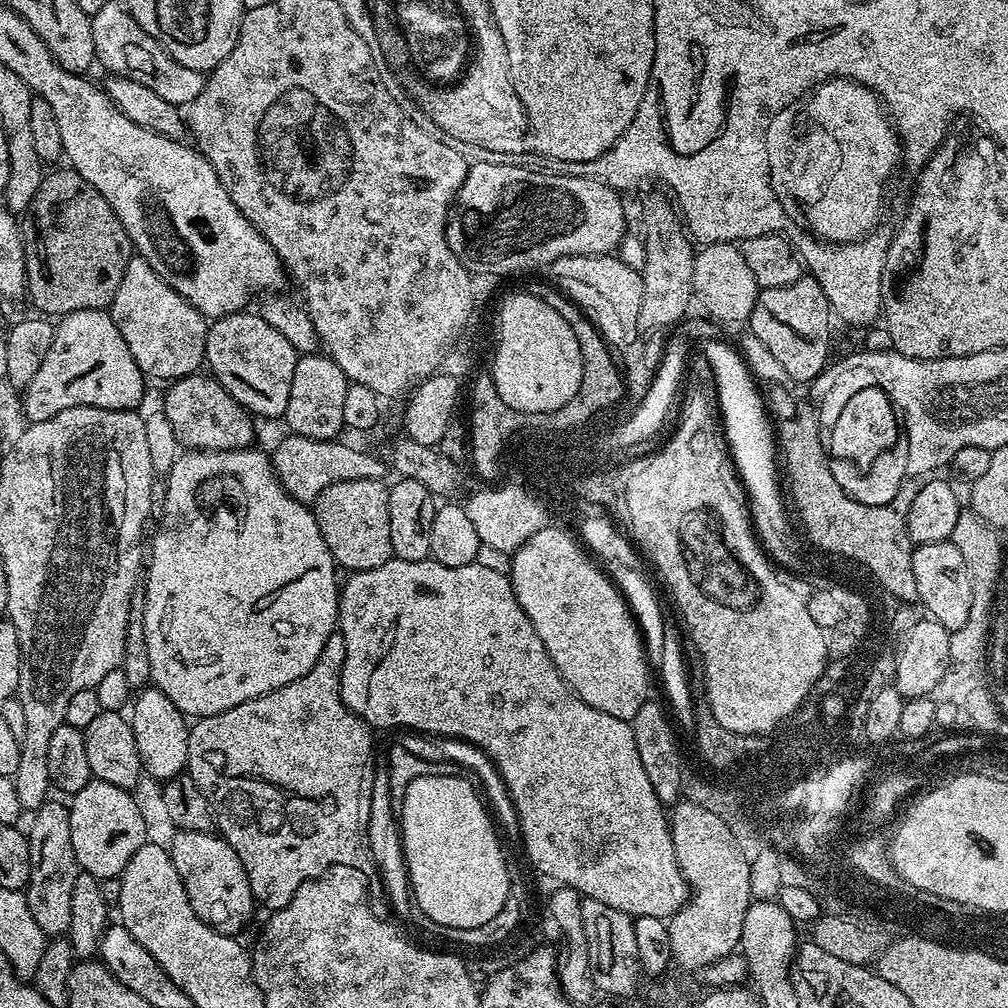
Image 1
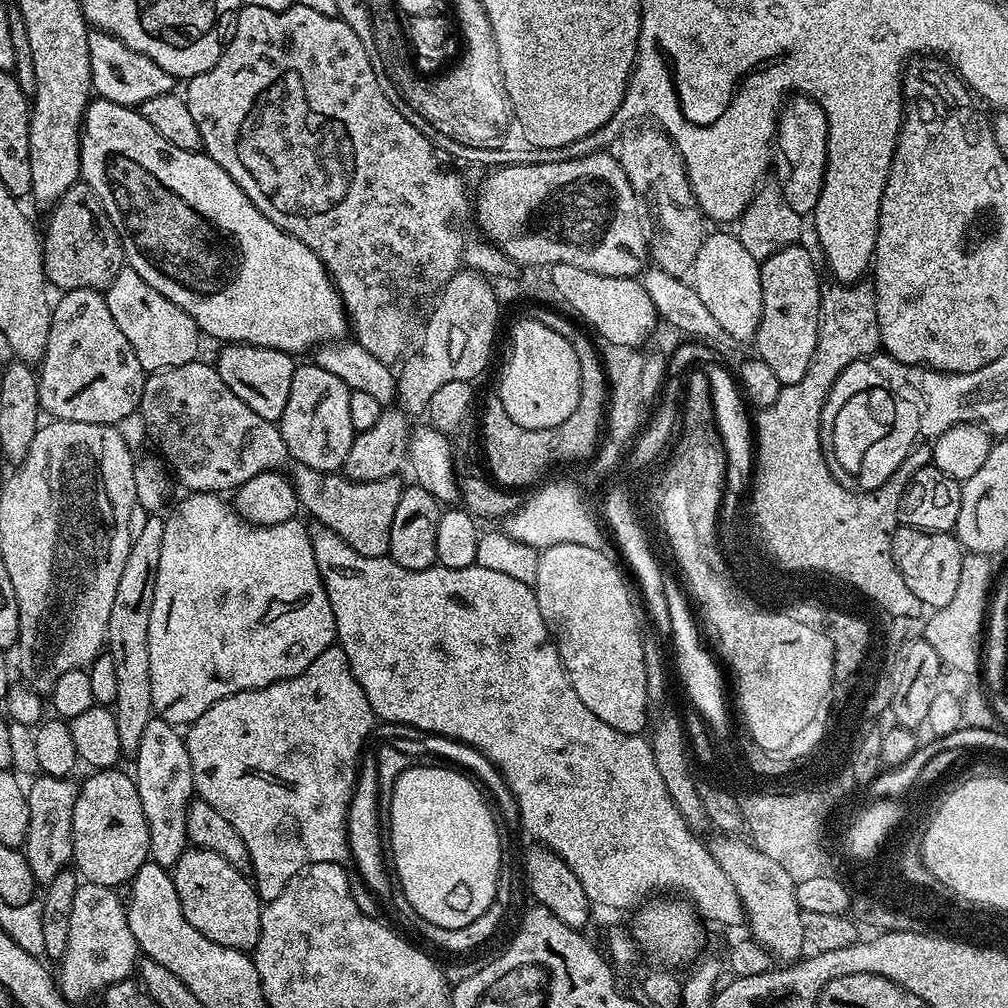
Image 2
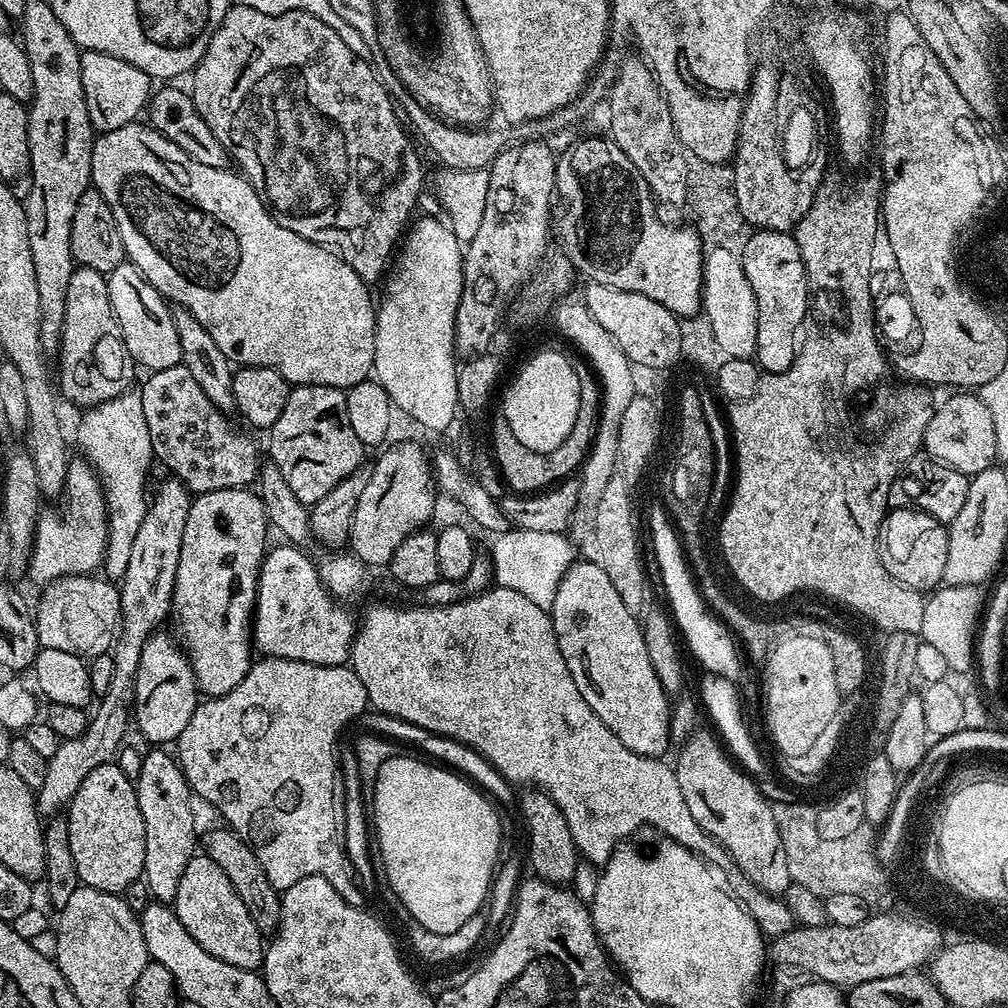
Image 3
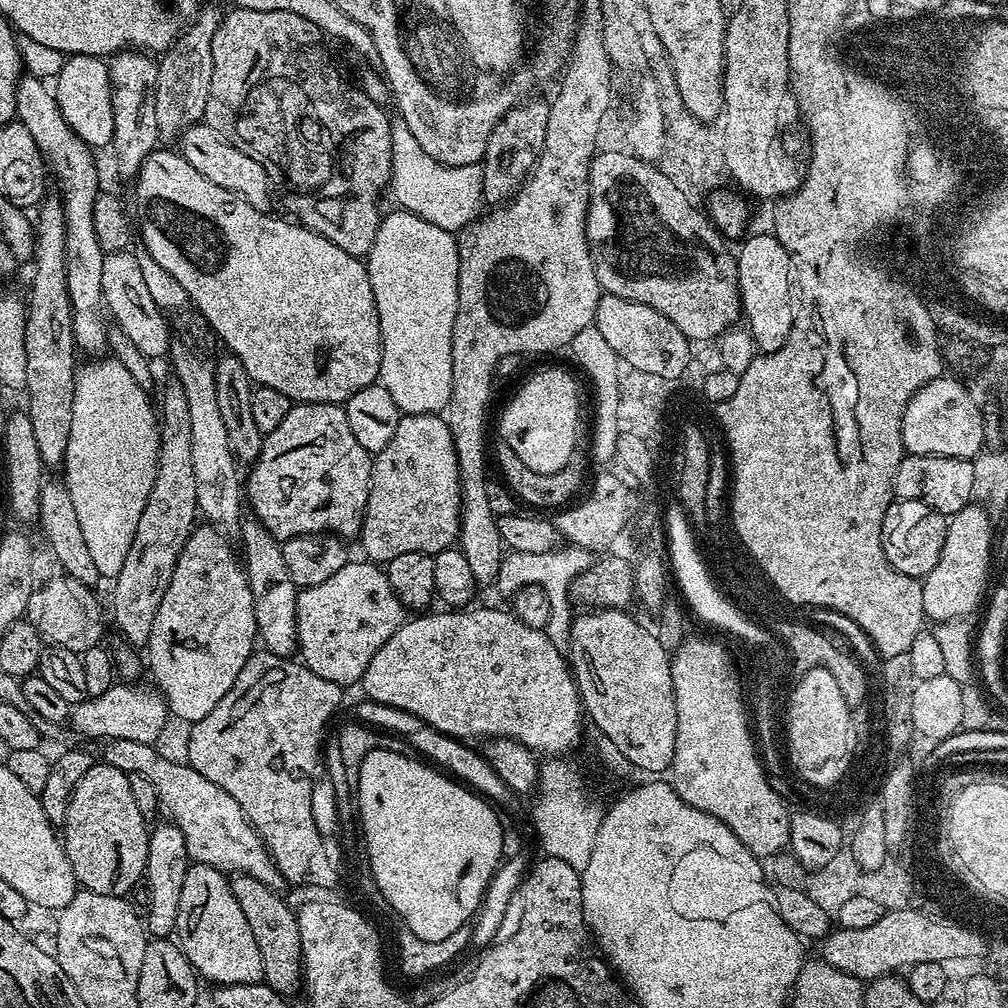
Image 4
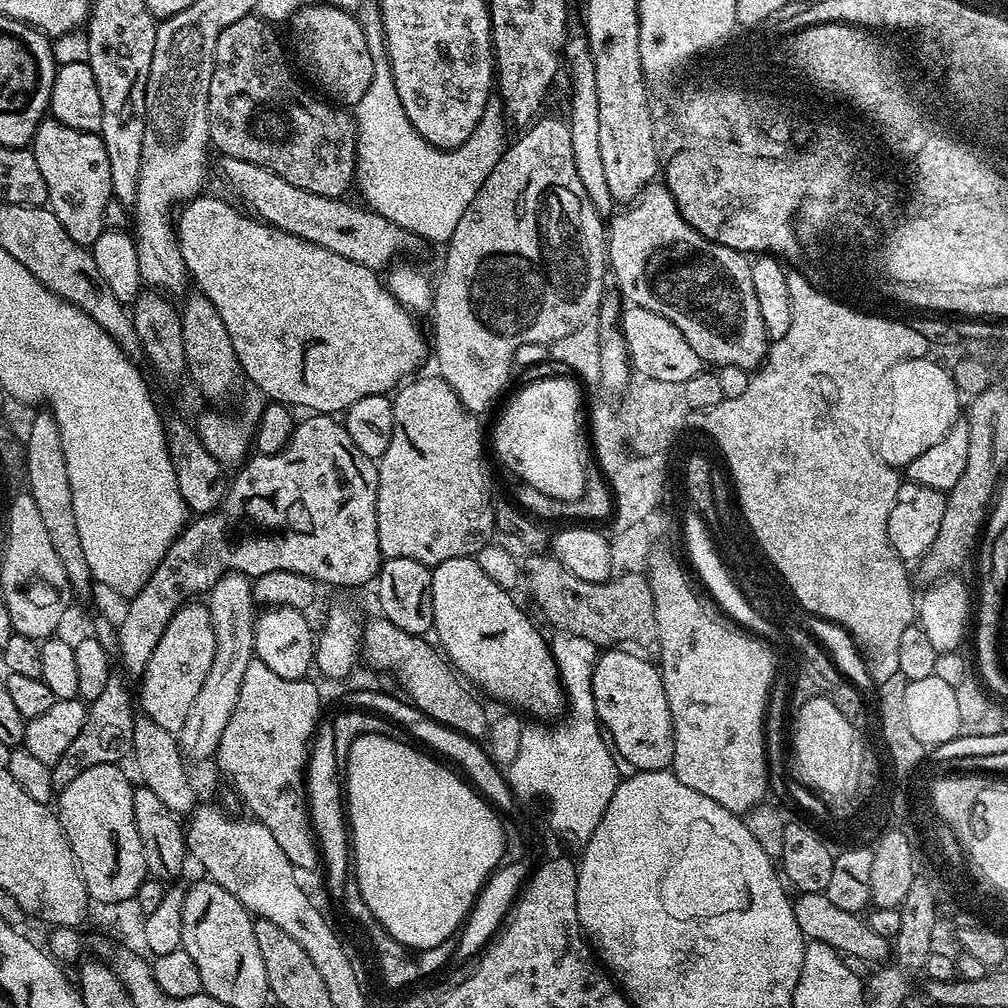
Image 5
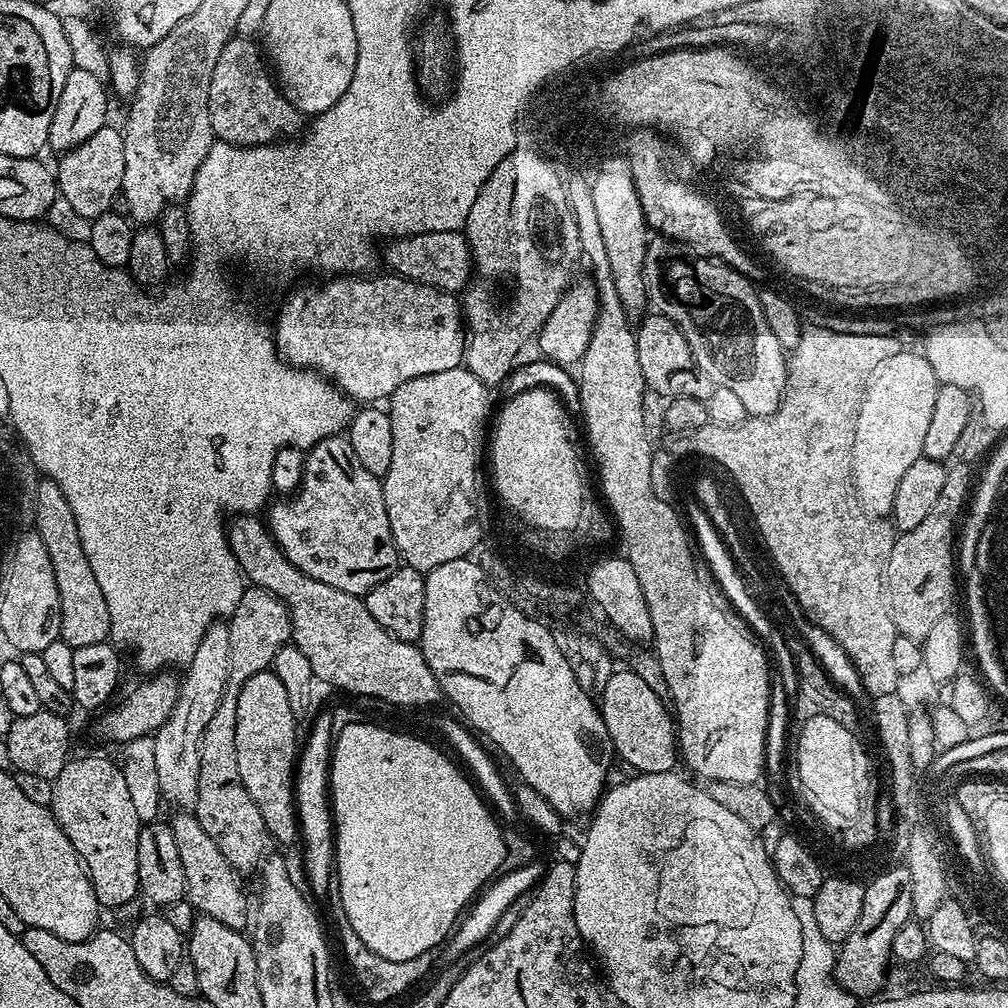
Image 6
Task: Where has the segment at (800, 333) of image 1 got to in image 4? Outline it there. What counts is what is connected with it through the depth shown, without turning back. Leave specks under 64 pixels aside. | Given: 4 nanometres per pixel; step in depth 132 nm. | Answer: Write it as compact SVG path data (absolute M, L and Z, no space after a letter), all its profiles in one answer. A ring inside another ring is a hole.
M752 234L744 242L740 252L735 253L742 320L752 336L752 341L756 343L757 349L761 353L773 352L782 347L790 338L792 323L796 317L792 259L786 246L782 246L782 242L778 242L776 236Z

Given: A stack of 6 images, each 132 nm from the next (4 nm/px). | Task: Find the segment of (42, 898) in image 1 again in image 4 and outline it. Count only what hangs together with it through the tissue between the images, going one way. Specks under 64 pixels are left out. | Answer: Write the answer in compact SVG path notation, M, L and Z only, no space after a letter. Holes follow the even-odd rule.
M168 378L164 389L160 392L158 427L160 449L156 459L154 486L146 498L142 518L138 518L138 526L134 530L134 542L130 542L126 562L122 562L122 570L118 570L118 574L114 577L113 584L116 585L112 588L112 620L116 623L117 630L125 636L121 637L132 646L147 645L150 630L154 627L154 614L158 614L158 605L162 603L162 594L166 594L166 586L170 586L170 578L174 574L178 558L188 544L188 536L198 520L194 490L194 462L190 459L190 405L186 402L186 390L182 390L182 386L174 378Z

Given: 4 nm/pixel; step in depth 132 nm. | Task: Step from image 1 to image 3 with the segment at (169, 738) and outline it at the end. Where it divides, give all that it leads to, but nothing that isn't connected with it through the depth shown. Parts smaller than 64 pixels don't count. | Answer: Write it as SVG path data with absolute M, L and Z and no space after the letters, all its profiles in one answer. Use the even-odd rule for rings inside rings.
M148 751L152 752L143 753L141 772L134 781L138 810L142 810L142 826L146 826L146 862L142 879L153 901L172 902L178 894L178 882L182 882L182 870L186 870L198 848L196 816L192 813L194 793L171 751Z

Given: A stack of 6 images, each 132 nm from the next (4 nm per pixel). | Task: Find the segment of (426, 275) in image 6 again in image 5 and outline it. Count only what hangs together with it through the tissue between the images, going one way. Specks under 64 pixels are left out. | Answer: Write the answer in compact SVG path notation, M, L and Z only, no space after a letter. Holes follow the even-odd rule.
M229 156L223 157L219 162L221 170L240 187L245 202L253 208L251 211L264 223L271 224L273 228L286 234L294 234L306 242L314 242L326 250L334 250L334 254L342 254L342 258L350 258L350 262L358 262L358 266L366 266L371 272L379 273L380 268L384 267L387 269L395 256L400 256L403 252L416 252L422 245L417 233L399 228L394 222L382 218L382 214L367 207L355 208L354 205L347 204L347 199L344 198L310 194L286 182L286 178L274 174L274 170L258 166L254 162Z

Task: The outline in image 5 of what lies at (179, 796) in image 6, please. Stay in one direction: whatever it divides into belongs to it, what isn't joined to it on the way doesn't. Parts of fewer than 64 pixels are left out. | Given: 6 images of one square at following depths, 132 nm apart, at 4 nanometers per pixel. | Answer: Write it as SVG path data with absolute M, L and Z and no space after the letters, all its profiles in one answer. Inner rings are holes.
M229 572L218 578L206 594L206 603L216 639L214 662L210 662L210 674L206 674L206 682L202 682L202 690L198 698L194 698L194 706L190 706L190 714L178 734L180 749L192 762L204 762L216 755L222 730L226 730L226 722L230 722L230 714L234 714L234 702L238 702L238 690L242 690L242 674L246 674L246 666L250 666L254 658L258 617L258 605L252 597L252 580L242 572Z

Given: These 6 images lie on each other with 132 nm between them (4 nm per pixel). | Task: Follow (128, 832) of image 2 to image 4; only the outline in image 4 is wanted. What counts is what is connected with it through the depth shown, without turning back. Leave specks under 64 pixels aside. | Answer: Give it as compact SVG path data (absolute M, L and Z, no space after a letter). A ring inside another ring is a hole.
M96 762L90 770L86 770L82 782L74 786L74 794L66 810L66 822L62 825L62 843L70 858L77 885L85 892L127 897L132 888L144 880L150 828L134 802L127 778L128 773L123 768Z

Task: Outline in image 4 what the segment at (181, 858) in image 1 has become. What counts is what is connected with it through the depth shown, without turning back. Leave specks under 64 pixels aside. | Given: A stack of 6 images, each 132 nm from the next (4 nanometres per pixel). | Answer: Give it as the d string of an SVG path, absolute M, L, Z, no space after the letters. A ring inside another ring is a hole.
M189 863L186 878L182 881L182 898L178 902L178 922L174 933L180 949L191 962L197 977L206 979L212 986L221 984L259 984L263 981L262 957L254 940L253 931L242 912L238 900L231 892L229 877L205 864Z

